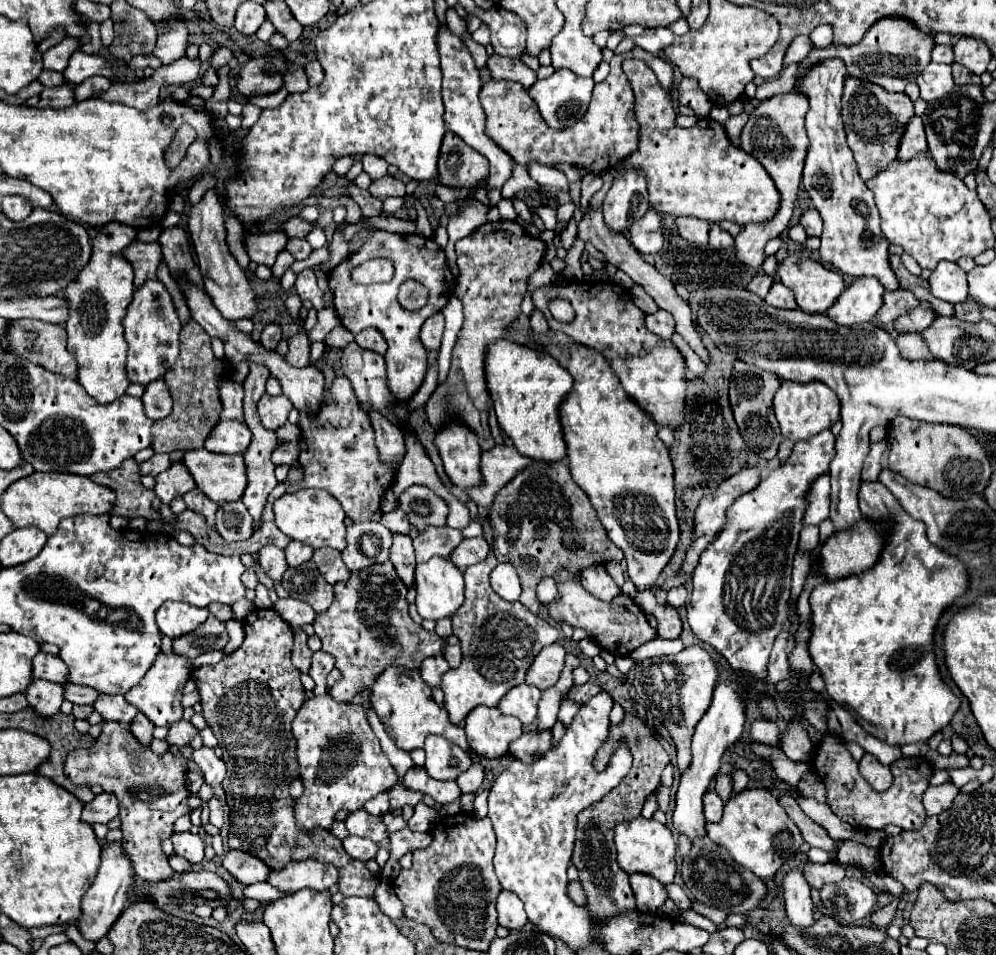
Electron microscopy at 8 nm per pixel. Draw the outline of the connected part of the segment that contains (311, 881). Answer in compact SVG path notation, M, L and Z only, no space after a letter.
M302 860L290 862L290 866L282 868L278 874L270 874L268 882L282 892L296 892L302 888L328 890L338 884L338 878L336 866L318 860Z

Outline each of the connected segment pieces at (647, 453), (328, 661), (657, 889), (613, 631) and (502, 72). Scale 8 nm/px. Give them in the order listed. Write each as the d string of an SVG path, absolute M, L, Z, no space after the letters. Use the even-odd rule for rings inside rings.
M562 332L532 334L530 342L544 346L544 352L552 354L574 378L574 386L564 396L558 410L564 442L568 448L570 474L574 482L588 494L602 526L608 532L608 538L624 552L624 558L628 562L628 576L634 582L636 590L648 590L674 554L680 534L674 508L674 468L666 446L662 442L658 444L658 426L648 420L648 414L644 410L622 408L626 402L632 402L632 398L622 388L618 376L612 376L612 368L600 352L574 342Z
M322 650L314 652L312 668L310 668L310 672L308 672L308 674L312 676L312 680L316 682L316 686L314 686L314 690L312 690L314 696L326 694L326 690L328 690L328 686L326 686L326 676L330 674L332 668L334 668L334 658L332 658L330 654L326 654L326 652L322 652Z
M632 874L630 876L630 886L634 890L638 910L644 912L644 914L654 914L666 902L666 898L668 898L664 884L660 884L652 876Z
M566 570L558 572L556 576L556 584L558 584L558 590L560 590L560 600L556 604L550 604L550 614L560 622L568 622L572 628L584 628L588 632L588 636L604 650L612 652L612 654L620 654L620 656L626 656L630 654L632 650L636 650L640 644L656 638L656 630L650 628L648 620L646 620L646 614L638 608L638 604L620 594L618 598L610 600L610 602L602 602L602 600L596 600L594 596L590 596L580 584L572 582L576 574L566 574Z
M494 54L488 58L488 68L494 80L520 82L526 90L536 82L536 72L530 70L520 58L502 58Z

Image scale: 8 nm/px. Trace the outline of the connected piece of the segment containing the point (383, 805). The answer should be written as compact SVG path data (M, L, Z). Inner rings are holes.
M388 792L386 794L378 794L378 796L374 796L370 802L366 802L366 806L364 806L364 810L368 812L368 814L374 814L374 816L382 816L382 814L386 814L388 812Z

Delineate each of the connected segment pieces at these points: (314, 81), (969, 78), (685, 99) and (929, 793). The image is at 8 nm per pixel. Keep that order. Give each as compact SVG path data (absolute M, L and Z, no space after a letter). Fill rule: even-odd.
M318 60L308 62L308 64L304 66L304 70L306 70L306 76L308 76L308 84L310 84L310 86L318 86L318 84L322 82L324 72L322 72L322 66L320 66Z
M952 66L952 76L956 86L966 86L966 84L980 84L980 78L970 74L964 66Z
M682 78L678 84L678 102L686 104L694 110L696 118L706 118L712 110L712 104L708 102L708 98L702 94L698 80L696 78Z
M940 784L940 786L930 786L926 792L924 792L924 808L926 808L926 814L932 816L932 814L940 814L942 810L950 808L954 798L958 796L958 788L954 784Z

